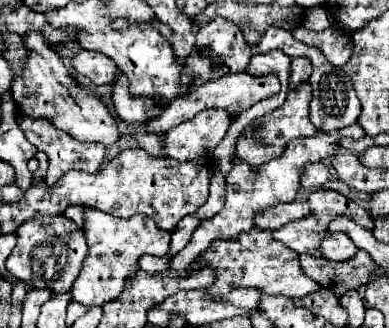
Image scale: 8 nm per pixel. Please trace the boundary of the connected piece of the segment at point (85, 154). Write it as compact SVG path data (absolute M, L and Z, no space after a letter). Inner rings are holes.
M17 114L17 122L21 126L21 130L25 132L27 140L31 144L37 146L37 150L45 152L49 156L49 170L47 170L47 184L53 186L61 176L63 172L69 172L71 168L83 168L85 172L97 172L101 162L103 162L103 156L105 156L105 146L103 144L87 144L87 142L79 142L75 140L73 136L69 136L67 132L61 132L57 128L53 128L53 124L49 124L47 120L33 120L25 114Z

